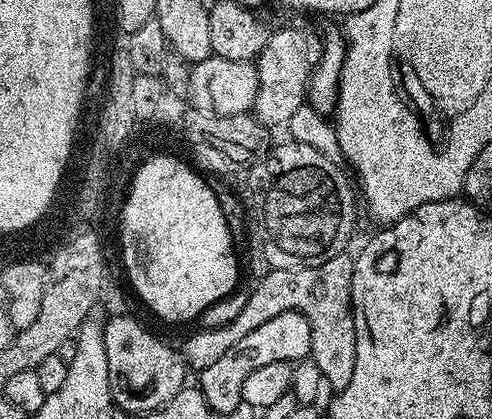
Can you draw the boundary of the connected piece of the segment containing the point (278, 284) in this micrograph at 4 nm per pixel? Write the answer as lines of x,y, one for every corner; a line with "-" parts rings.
344,252
332,256
317,267
295,267
290,270
272,270
260,279
261,282
249,294
249,299
241,306
241,311
230,320
229,326
217,326
214,330
201,330
185,342
183,357
194,371
211,368
215,360
235,348
247,332
275,320
288,310
304,316
311,324
311,357
318,365
322,379
330,391
336,392
351,384
351,372
355,372
355,320
351,304
351,276
354,255

